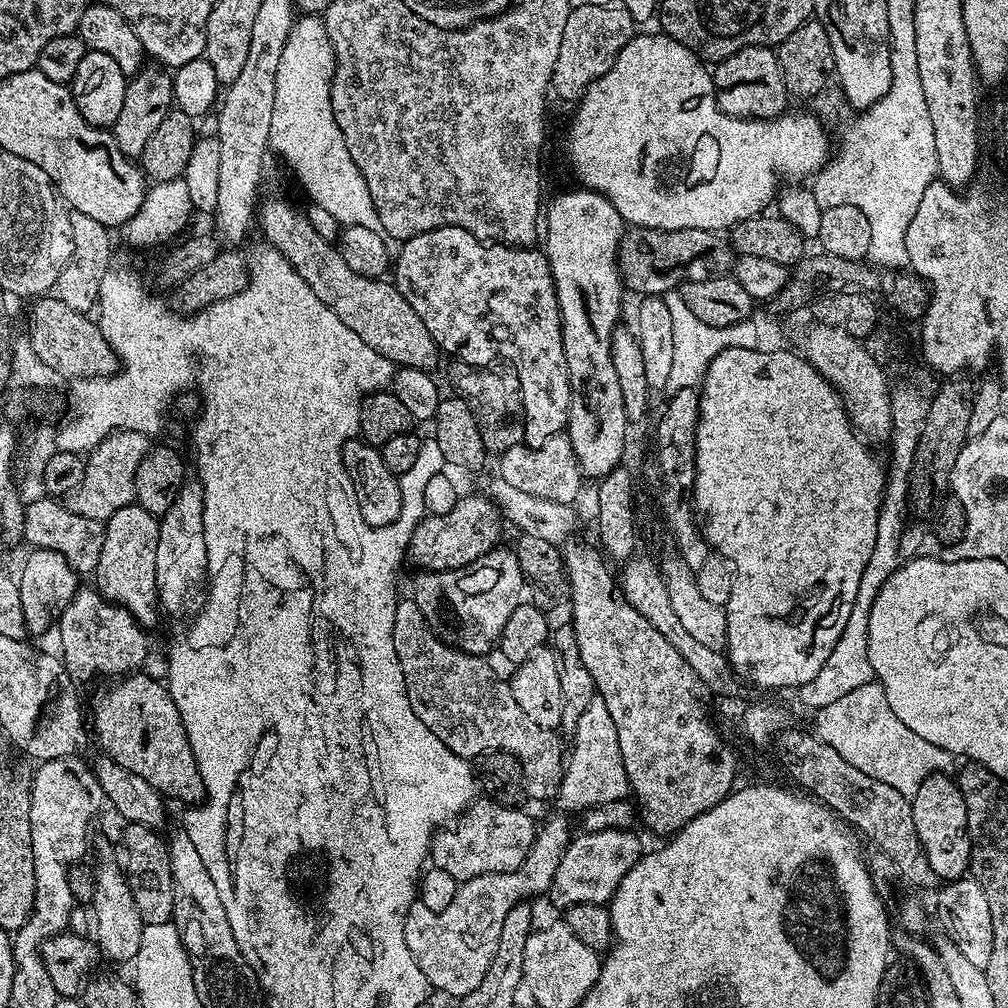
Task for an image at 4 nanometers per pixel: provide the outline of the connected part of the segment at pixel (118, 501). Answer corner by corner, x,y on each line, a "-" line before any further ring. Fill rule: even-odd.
114,430
97,448
87,453
84,462
82,482
66,497
66,507
74,514
82,514
82,518
94,518
107,522
122,506
133,503
136,498
134,478
138,470
138,462
152,447
151,439
141,432
122,432

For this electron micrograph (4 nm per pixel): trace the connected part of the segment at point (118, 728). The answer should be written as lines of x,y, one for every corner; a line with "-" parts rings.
129,674
117,679
113,688
108,688
96,700
96,740
100,743
99,751
112,759
115,764
146,778
150,786
157,788
165,797
173,796
181,800
184,806
192,806
205,799
204,783
196,765
178,706
172,701
167,687
152,676

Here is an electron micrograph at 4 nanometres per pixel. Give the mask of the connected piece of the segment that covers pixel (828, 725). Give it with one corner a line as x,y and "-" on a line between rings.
874,680
817,709
814,716
814,734
842,754
851,765
857,766
858,770
877,778
878,781
882,778
892,780
892,776
898,778
900,774
904,774
898,770
900,764
896,762
918,762
918,776
925,779
926,772
932,766
941,768
948,774
953,771
956,763
951,752
927,742
926,738
920,737
894,714
894,710
891,710
890,704
886,702
884,688

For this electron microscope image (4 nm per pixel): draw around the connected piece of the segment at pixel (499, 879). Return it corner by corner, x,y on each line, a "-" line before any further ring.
552,820
536,834
528,856
520,868
512,872
491,872
478,878
463,881
454,894
454,902
446,910
435,912
426,906
413,902
404,915
404,937
418,970
426,974
429,985
448,996
459,998
470,994
482,982
486,966
490,966
492,952
498,950
498,938
502,934
502,922
506,914
521,901
528,902
531,896
543,897
552,886
552,879
558,870
558,862
568,849
570,835
564,820

